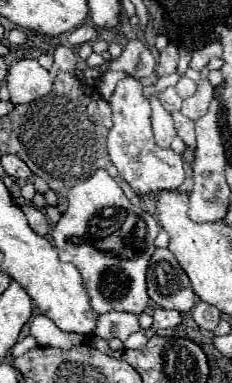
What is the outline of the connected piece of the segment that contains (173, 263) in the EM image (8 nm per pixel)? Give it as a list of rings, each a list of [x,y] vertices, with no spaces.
[[[156,248],[148,266],[148,296],[160,308],[188,312],[194,306],[194,292],[188,274],[168,248]]]

